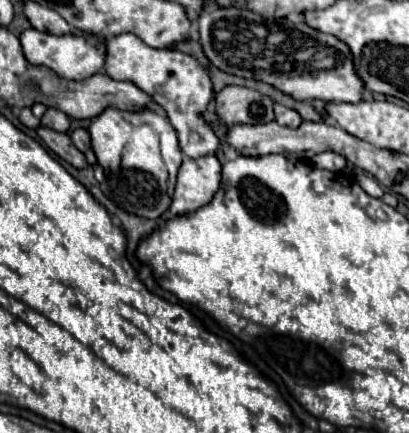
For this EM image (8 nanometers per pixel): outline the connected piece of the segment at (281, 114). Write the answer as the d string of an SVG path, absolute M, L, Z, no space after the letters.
M280 103L274 105L274 113L276 113L276 121L278 121L280 125L284 125L284 127L296 129L296 127L300 127L300 123L302 123L302 117L300 117L294 109L288 109L288 107L280 105Z

